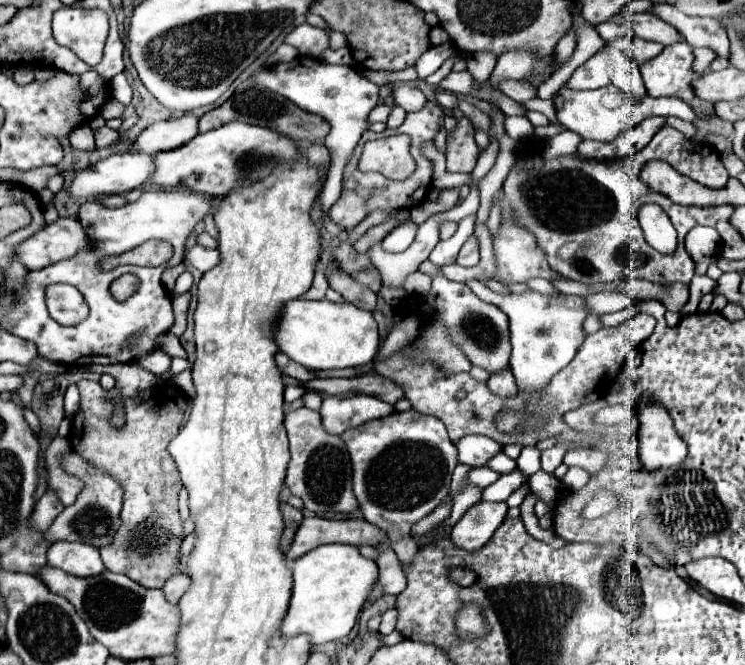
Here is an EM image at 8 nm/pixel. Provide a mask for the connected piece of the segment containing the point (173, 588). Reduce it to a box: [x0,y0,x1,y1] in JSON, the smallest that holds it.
[162,573,192,603]

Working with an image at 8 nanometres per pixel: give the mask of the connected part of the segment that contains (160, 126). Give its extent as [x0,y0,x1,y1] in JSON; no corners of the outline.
[128,115,198,155]

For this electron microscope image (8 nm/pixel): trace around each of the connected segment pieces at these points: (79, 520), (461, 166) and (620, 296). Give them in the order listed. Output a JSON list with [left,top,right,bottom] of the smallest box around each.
[[44,451,122,547],[446,119,478,173],[586,291,642,315]]

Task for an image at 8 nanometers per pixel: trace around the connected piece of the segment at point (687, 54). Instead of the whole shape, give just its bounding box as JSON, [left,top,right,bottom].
[640,43,714,119]

